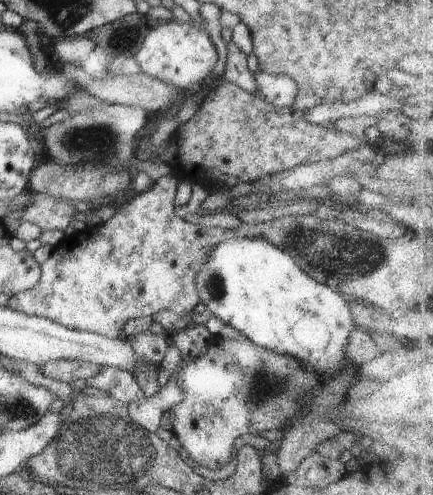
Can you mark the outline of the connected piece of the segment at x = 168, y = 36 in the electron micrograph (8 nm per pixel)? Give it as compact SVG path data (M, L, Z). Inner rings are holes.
M171 20L147 32L149 34L145 36L143 43L132 58L141 72L149 75L149 78L161 80L165 84L173 84L177 88L189 89L202 84L211 74L211 68L217 61L217 52L204 29L189 26L188 22Z

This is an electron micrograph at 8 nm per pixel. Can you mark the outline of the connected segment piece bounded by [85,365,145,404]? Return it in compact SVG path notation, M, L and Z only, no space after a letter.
M107 365L100 366L100 368L101 370L93 378L85 380L87 392L90 394L107 392L110 397L126 404L135 398L145 398L141 393L141 388L137 385L134 374Z

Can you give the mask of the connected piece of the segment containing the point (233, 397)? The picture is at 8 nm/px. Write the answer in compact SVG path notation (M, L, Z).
M239 336L237 339L212 337L201 356L183 364L178 370L179 376L175 373L173 378L177 378L183 398L168 410L171 432L196 464L210 470L223 468L230 461L233 440L237 436L260 434L287 424L297 410L295 402L321 384L319 376L301 368L301 364L297 364L293 356L269 352L267 348L258 347L245 336Z

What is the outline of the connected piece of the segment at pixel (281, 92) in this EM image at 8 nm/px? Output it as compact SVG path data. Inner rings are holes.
M256 70L251 74L257 84L257 92L263 96L263 100L273 106L289 107L295 100L295 82L287 80L281 74L267 74Z

